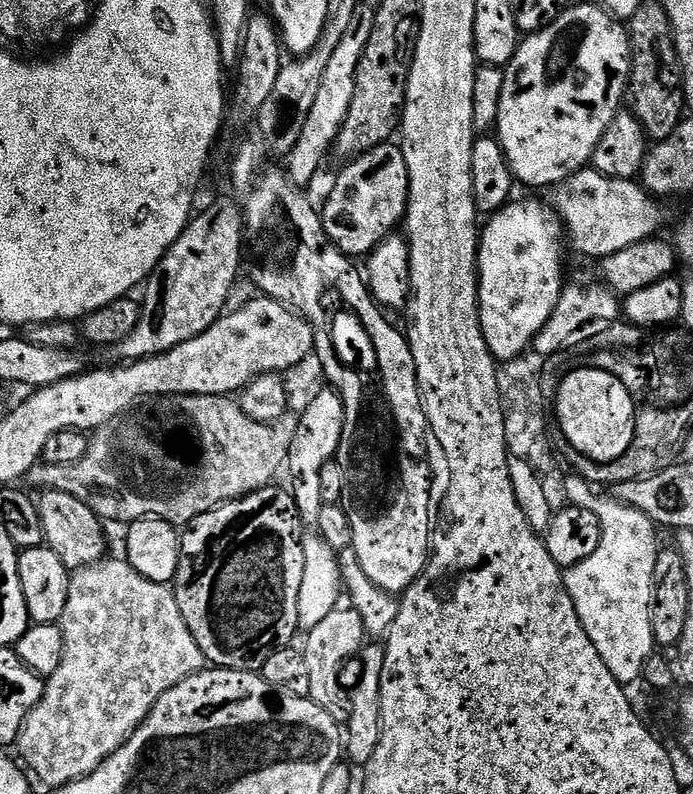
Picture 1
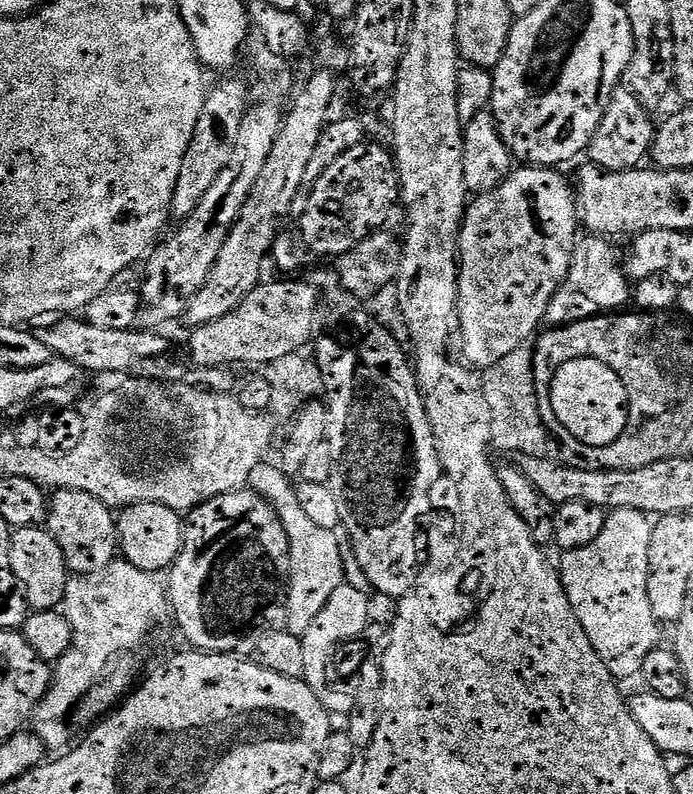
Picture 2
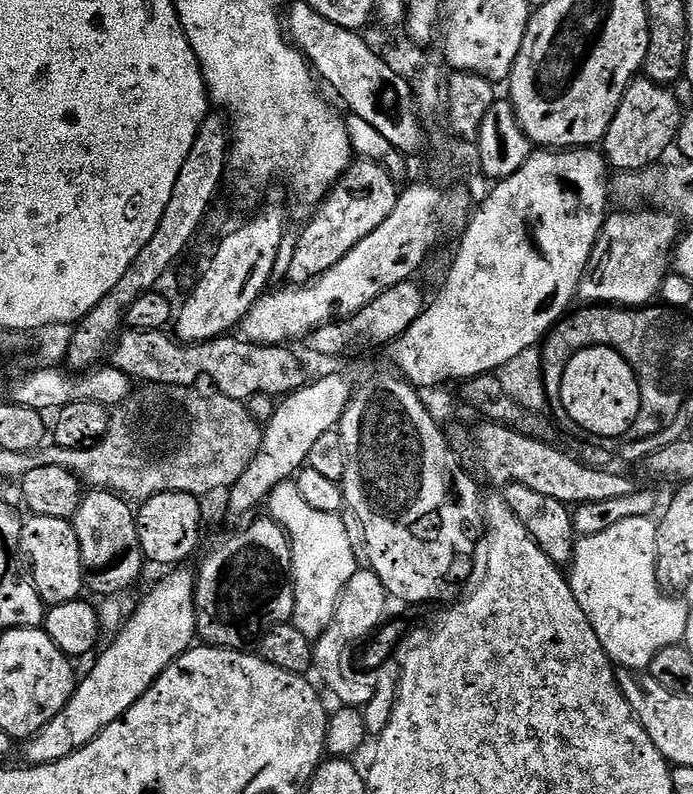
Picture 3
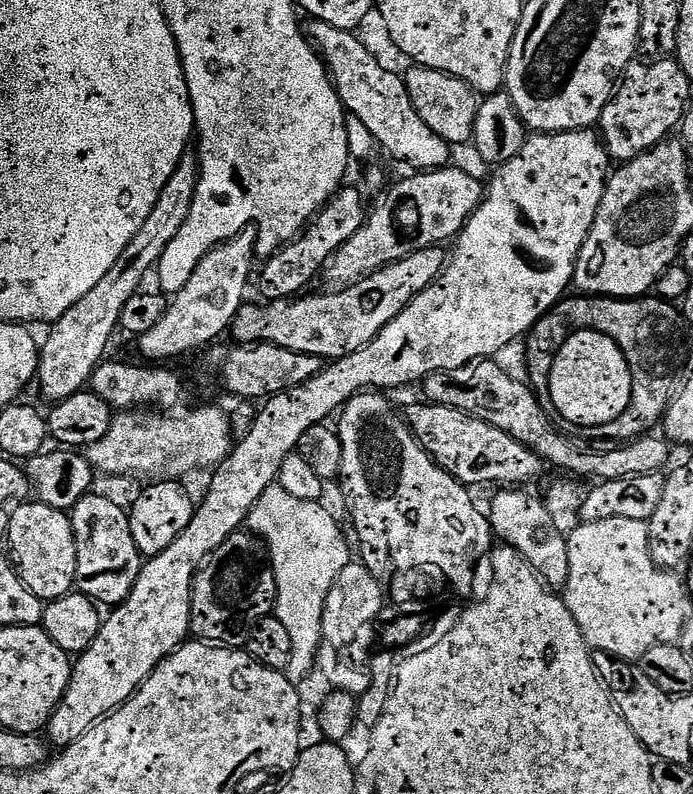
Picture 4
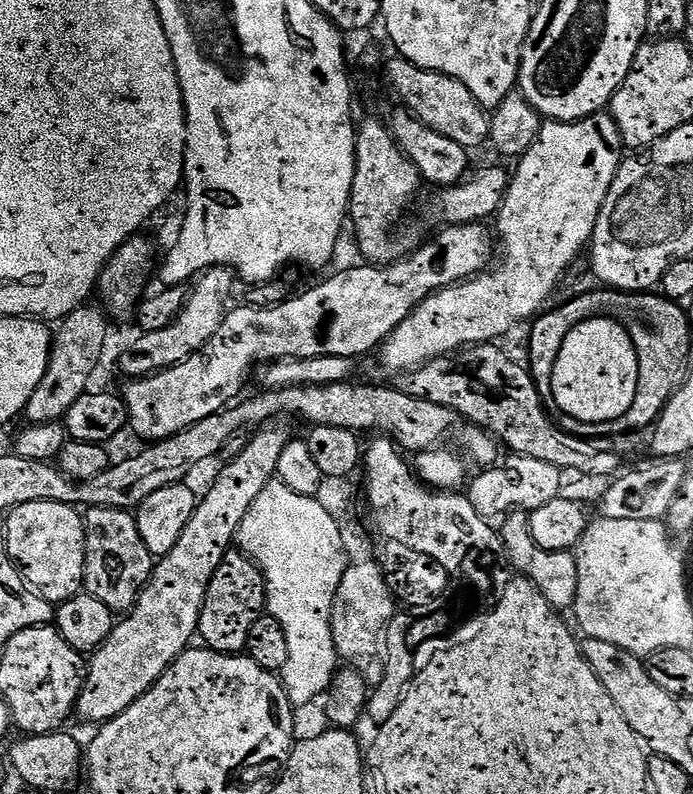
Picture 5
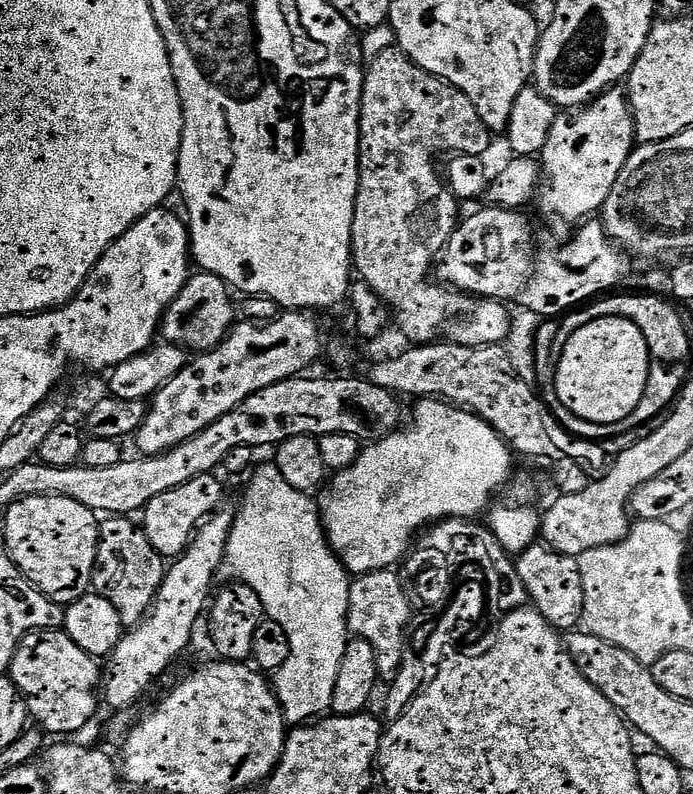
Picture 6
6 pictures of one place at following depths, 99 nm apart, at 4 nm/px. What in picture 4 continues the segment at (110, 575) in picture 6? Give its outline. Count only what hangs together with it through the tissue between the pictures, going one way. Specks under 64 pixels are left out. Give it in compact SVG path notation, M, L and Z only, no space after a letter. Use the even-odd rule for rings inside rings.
M89 494L70 510L72 529L76 535L76 588L79 595L89 596L97 605L123 604L140 577L142 557L130 534L129 513L124 512L108 496Z

